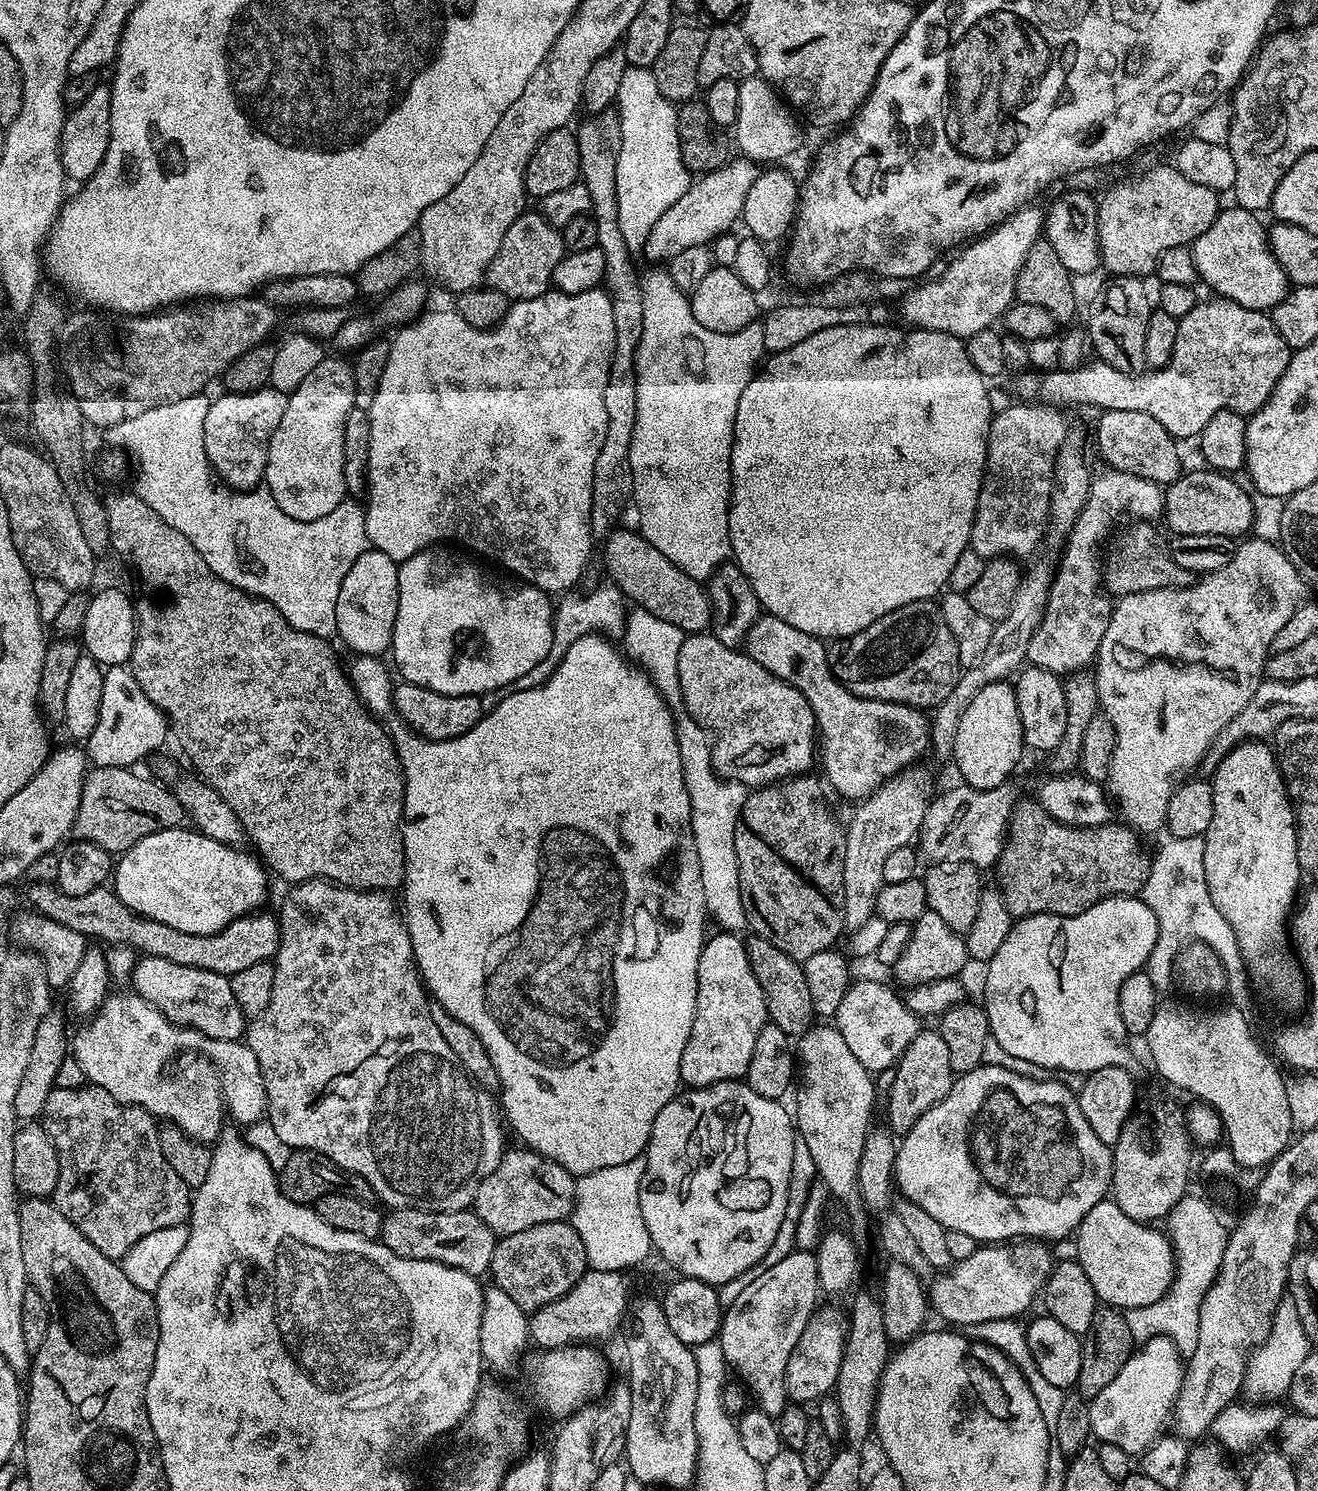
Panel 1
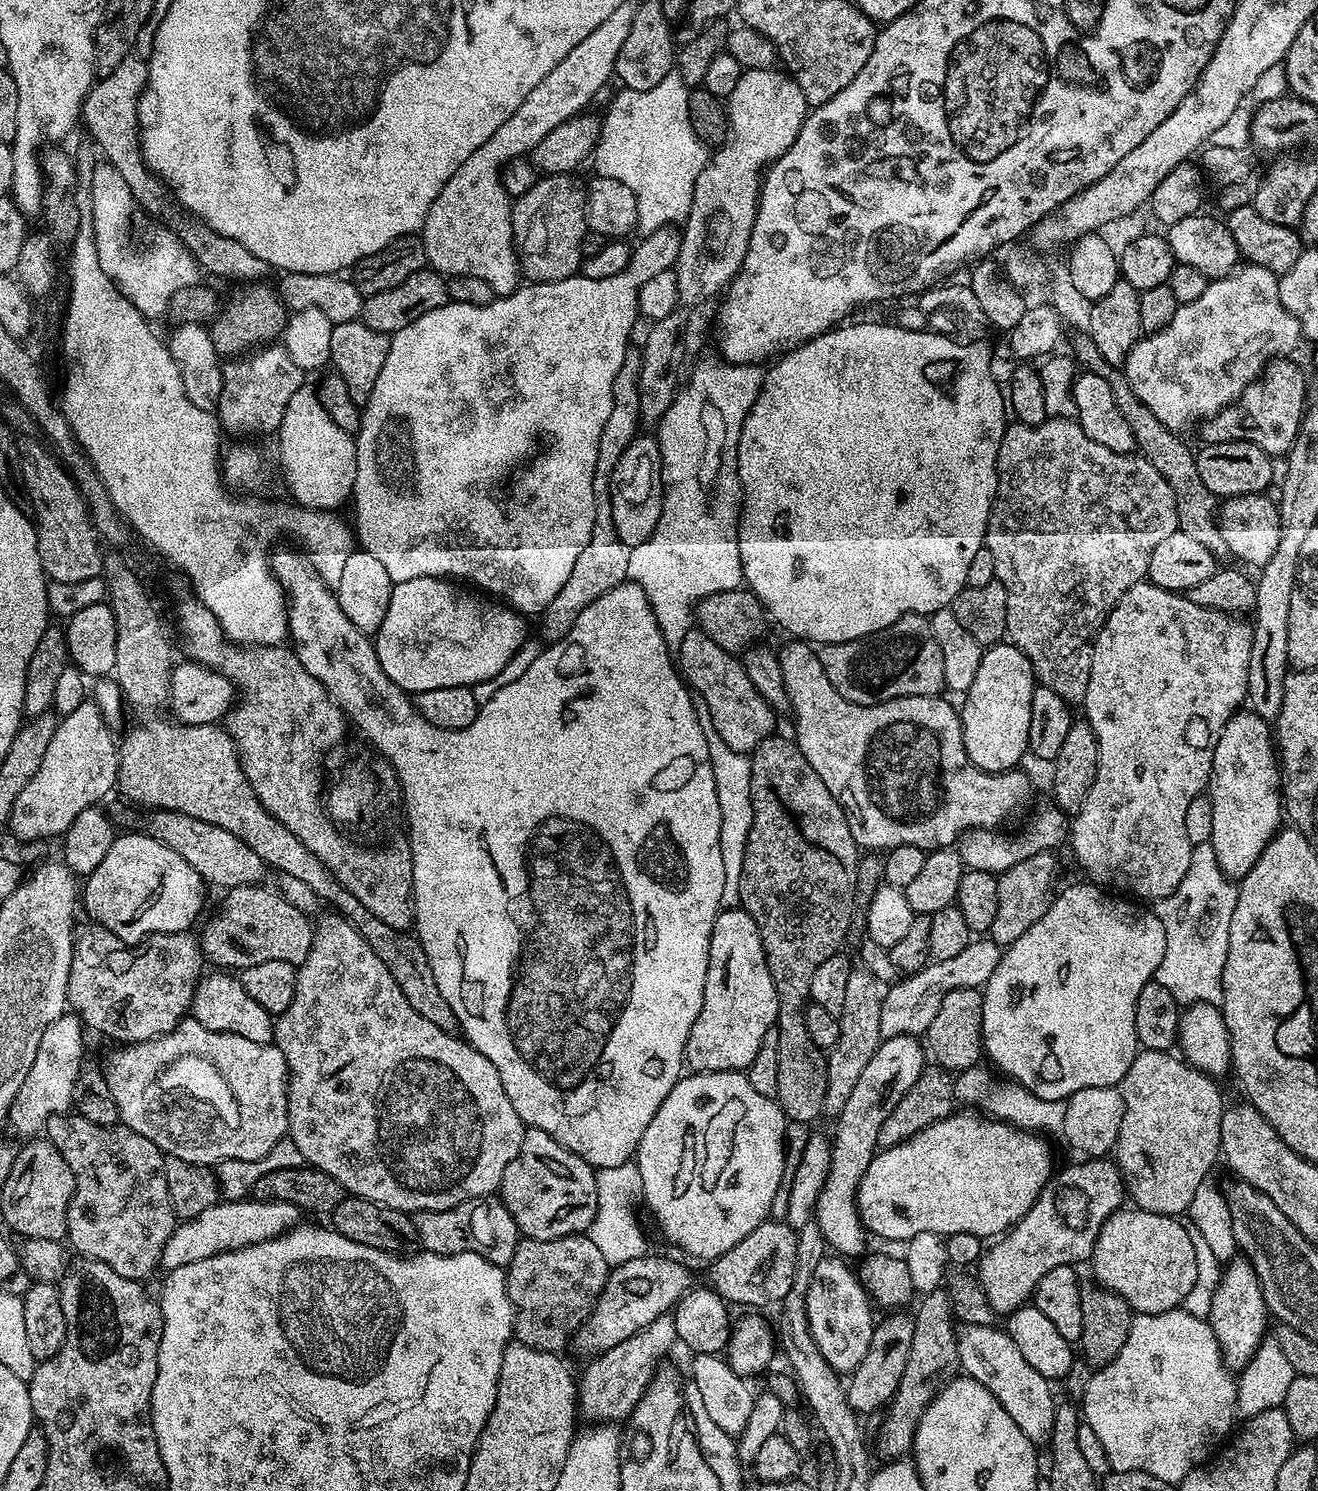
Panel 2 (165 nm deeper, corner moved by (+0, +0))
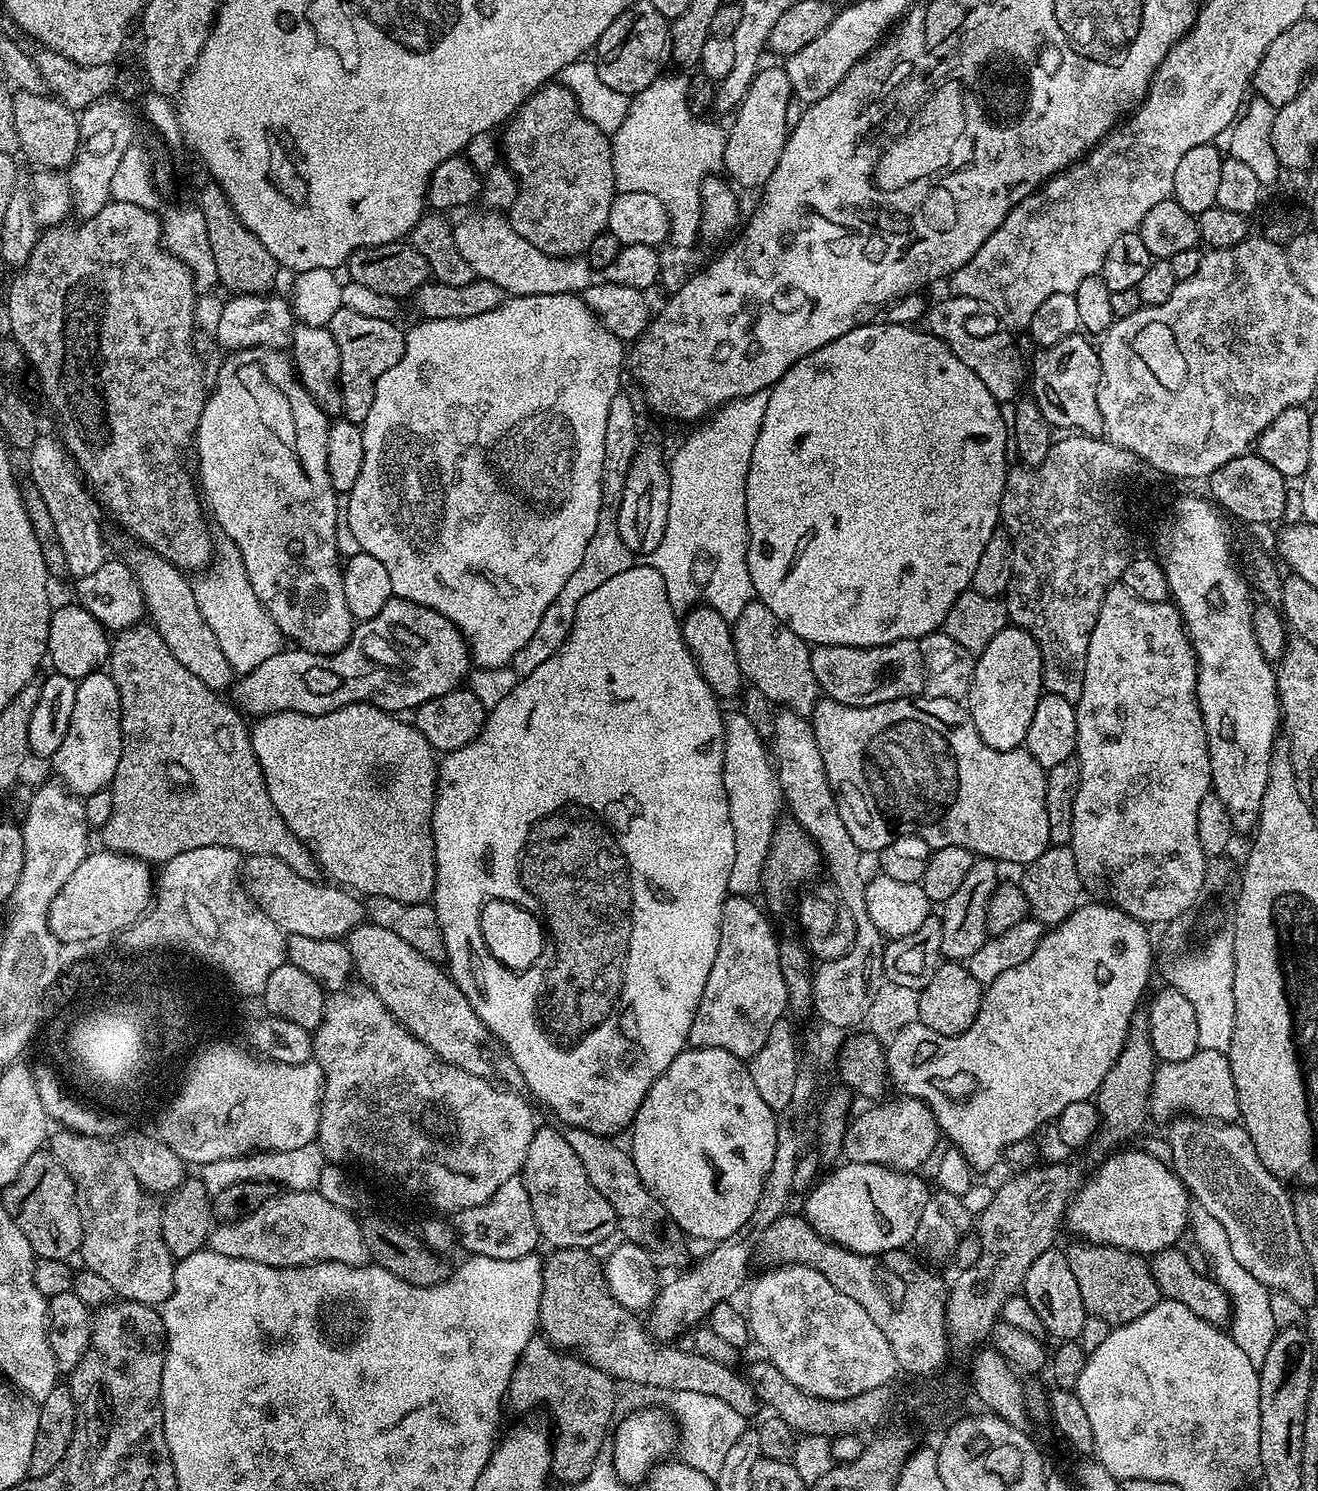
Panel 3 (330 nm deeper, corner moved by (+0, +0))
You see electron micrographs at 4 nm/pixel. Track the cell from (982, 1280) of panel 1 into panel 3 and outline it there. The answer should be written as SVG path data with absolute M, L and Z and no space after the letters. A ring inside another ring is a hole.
M1116 1150L1111 1153L1109 1160L1104 1160L1100 1164L1100 1169L1093 1176L1089 1175L1084 1183L1080 1185L1079 1192L1076 1193L1071 1204L1068 1205L1066 1213L1066 1228L1073 1232L1073 1237L1079 1238L1081 1241L1090 1244L1105 1244L1106 1246L1114 1246L1121 1248L1127 1252L1138 1252L1141 1254L1160 1253L1173 1246L1179 1245L1180 1235L1189 1231L1189 1209L1190 1209L1190 1193L1179 1178L1176 1177L1175 1171L1167 1163L1164 1164L1156 1156L1151 1156L1148 1152L1120 1152L1124 1150Z

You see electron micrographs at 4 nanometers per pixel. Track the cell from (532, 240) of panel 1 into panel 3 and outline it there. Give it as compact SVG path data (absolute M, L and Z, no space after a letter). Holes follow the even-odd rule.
M549 82L544 87L539 88L533 96L528 97L524 101L523 106L517 110L515 116L507 121L503 132L505 136L505 140L502 140L503 155L504 152L508 155L506 163L516 173L520 181L520 189L516 195L516 201L512 203L510 209L512 229L518 234L522 234L522 238L526 238L526 242L530 242L530 246L538 246L538 250L542 250L551 256L584 256L588 251L590 242L594 242L594 238L598 238L598 234L602 234L607 229L612 199L618 195L616 191L616 179L614 178L614 158L612 157L612 141L610 136L603 133L602 130L598 129L597 126L594 126L592 122L587 121L582 116L574 93L570 89L564 88L559 82Z

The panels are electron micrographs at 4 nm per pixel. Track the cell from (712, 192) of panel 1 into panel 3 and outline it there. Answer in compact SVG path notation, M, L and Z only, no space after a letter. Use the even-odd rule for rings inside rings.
M563 292L562 294L538 294L537 296L514 296L505 299L494 310L486 310L486 314L474 314L474 318L446 318L445 320L426 320L421 319L420 324L416 324L412 329L407 329L404 338L404 353L399 362L390 366L382 378L378 378L376 389L374 390L374 406L370 406L370 414L366 414L363 422L364 433L362 434L362 470L358 473L358 482L346 494L348 508L346 504L346 528L352 535L352 540L357 545L359 551L370 554L386 566L386 574L390 574L390 586L392 587L393 597L409 600L411 604L421 604L438 614L442 614L458 630L468 642L470 660L477 669L479 668L502 668L511 665L514 654L530 642L530 637L534 635L534 630L538 630L538 622L542 622L542 614L546 614L546 606L562 594L562 586L582 566L582 557L586 555L586 546L590 546L590 538L594 538L594 530L598 526L598 514L602 506L602 462L606 458L606 414L610 414L610 402L621 391L620 388L620 367L624 364L625 341L620 340L606 326L600 324L600 320L589 310L584 301L583 295Z

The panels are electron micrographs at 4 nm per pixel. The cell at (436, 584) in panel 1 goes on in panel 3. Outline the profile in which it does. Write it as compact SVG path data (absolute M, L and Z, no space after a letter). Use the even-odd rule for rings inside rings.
M393 598L386 602L377 616L359 621L353 627L350 642L342 650L323 656L292 646L289 652L288 649L281 650L274 654L274 658L266 658L266 662L253 672L243 673L234 684L235 703L252 718L263 718L272 712L301 712L317 716L347 704L372 704L383 712L404 714L407 708L408 711L415 710L422 702L430 702L430 698L438 698L438 694L461 687L469 672L468 642L454 622L421 604Z

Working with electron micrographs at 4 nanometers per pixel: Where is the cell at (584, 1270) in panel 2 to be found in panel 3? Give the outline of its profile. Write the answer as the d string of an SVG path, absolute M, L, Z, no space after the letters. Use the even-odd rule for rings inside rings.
M557 1248L551 1254L553 1256L549 1260L543 1261L544 1273L538 1325L543 1339L548 1343L553 1344L555 1348L579 1354L598 1370L620 1382L629 1380L632 1384L645 1384L648 1388L665 1392L693 1391L697 1394L713 1395L746 1418L752 1418L756 1411L761 1411L762 1405L754 1390L743 1375L738 1376L735 1373L733 1367L723 1365L722 1362L714 1362L711 1358L704 1358L696 1351L684 1351L679 1346L661 1346L654 1342L641 1317L635 1311L620 1305L617 1298L612 1296L610 1286L607 1285L604 1277L603 1263L599 1259L596 1261L589 1249Z

